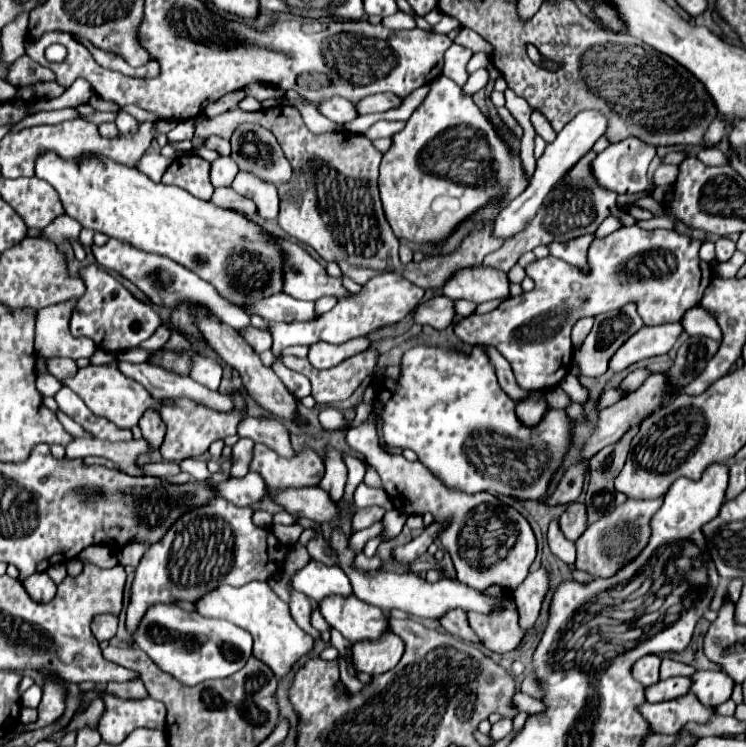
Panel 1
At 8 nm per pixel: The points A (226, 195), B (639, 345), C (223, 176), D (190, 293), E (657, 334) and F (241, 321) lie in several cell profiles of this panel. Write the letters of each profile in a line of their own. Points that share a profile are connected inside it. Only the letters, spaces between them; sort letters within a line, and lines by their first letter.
A
B E
C
D F

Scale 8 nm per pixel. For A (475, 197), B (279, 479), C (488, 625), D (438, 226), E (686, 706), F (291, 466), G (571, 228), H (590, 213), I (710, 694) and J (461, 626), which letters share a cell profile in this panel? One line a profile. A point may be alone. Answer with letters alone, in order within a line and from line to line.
A D
B F
C
E
G H
I
J

